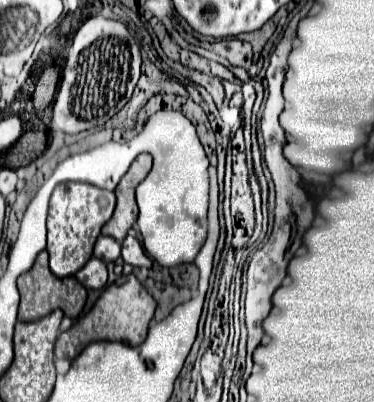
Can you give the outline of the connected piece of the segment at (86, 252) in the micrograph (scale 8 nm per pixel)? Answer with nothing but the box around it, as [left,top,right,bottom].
[47,182,115,278]

